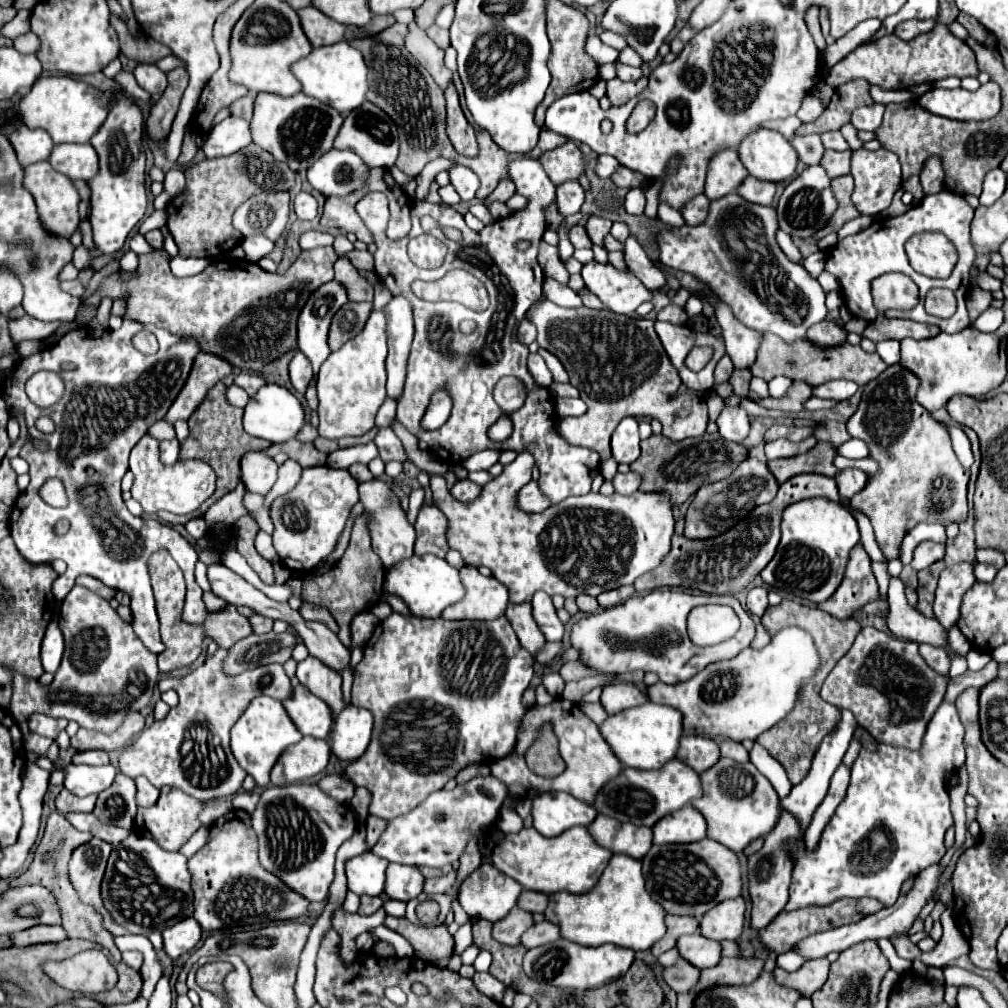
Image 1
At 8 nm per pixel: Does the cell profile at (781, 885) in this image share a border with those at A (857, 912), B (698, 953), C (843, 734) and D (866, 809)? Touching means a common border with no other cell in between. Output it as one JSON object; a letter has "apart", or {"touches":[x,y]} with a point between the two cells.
{"A":{"touches":[771,920]},"B":"apart","C":{"touches":[796,820]},"D":{"touches":[793,866]}}

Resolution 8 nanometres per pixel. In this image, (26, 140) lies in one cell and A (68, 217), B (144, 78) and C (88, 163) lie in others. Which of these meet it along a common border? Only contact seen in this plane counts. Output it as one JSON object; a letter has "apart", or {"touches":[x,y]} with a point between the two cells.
{"A":{"touches":[35,162]},"B":"apart","C":{"touches":[50,152]}}

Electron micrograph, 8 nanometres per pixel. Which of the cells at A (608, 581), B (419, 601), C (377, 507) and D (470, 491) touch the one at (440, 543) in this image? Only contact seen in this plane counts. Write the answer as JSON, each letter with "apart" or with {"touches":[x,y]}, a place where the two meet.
{"A":{"touches":[446,524]},"B":{"touches":[429,553]},"C":{"touches":[415,538]},"D":"apart"}

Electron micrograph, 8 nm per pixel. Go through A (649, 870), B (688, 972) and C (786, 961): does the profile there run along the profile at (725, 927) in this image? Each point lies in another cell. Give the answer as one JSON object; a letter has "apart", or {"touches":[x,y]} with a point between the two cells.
{"A":{"touches":[717,905]},"B":"apart","C":"apart"}

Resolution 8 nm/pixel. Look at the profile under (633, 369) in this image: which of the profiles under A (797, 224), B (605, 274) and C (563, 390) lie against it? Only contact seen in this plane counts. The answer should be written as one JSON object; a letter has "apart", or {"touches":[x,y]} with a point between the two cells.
{"A":"apart","B":{"touches":[619,313]},"C":{"touches":[575,387]}}

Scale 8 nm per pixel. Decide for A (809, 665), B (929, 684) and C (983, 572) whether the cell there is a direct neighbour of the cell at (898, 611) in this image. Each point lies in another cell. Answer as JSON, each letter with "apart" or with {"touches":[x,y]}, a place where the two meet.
{"A":"apart","B":{"touches":[904,639]},"C":"apart"}

